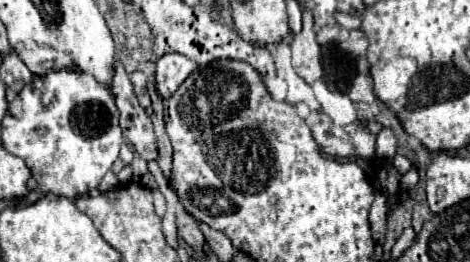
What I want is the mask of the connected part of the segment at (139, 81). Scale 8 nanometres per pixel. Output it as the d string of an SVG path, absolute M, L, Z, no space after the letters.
M135 71L135 73L131 73L131 83L133 83L133 89L135 89L139 103L143 107L149 107L151 101L149 101L149 95L147 95L147 75L143 71Z

